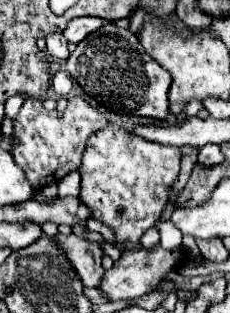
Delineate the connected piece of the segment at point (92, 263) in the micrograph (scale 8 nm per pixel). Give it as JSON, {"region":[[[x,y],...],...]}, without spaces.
{"region":[[[57,235],[59,247],[67,253],[71,265],[75,267],[75,271],[79,273],[81,281],[85,287],[99,287],[101,277],[105,273],[101,259],[105,255],[101,243],[93,243],[93,241],[85,241],[77,235]]]}

